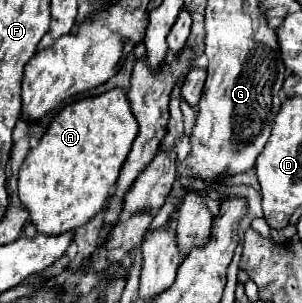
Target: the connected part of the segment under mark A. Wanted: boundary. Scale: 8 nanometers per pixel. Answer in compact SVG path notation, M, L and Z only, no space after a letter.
M114 88L106 94L84 98L68 104L48 126L40 144L32 148L20 168L18 176L18 194L20 202L26 206L32 224L42 234L62 234L72 228L84 226L98 212L106 208L108 198L116 190L116 180L126 162L132 142L138 134L138 124L132 116L128 96L122 88Z

